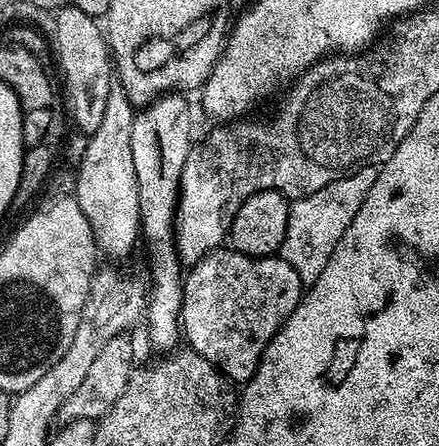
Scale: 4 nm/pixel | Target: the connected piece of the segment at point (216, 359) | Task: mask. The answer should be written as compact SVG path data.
M218 247L206 252L184 274L179 314L184 340L188 348L203 355L203 359L207 359L216 369L221 370L230 382L247 382L257 370L269 341L277 334L279 326L285 322L285 318L301 301L302 296L302 279L295 267L291 267L291 263L287 263L284 257L252 257L250 253L241 253L232 247Z

